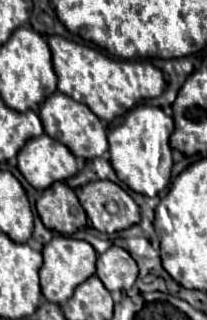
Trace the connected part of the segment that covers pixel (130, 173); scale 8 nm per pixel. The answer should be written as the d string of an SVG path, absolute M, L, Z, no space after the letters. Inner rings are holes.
M136 106L126 114L126 120L108 134L110 164L118 178L134 192L144 196L158 196L168 188L172 170L170 134L174 132L174 120L158 106Z

